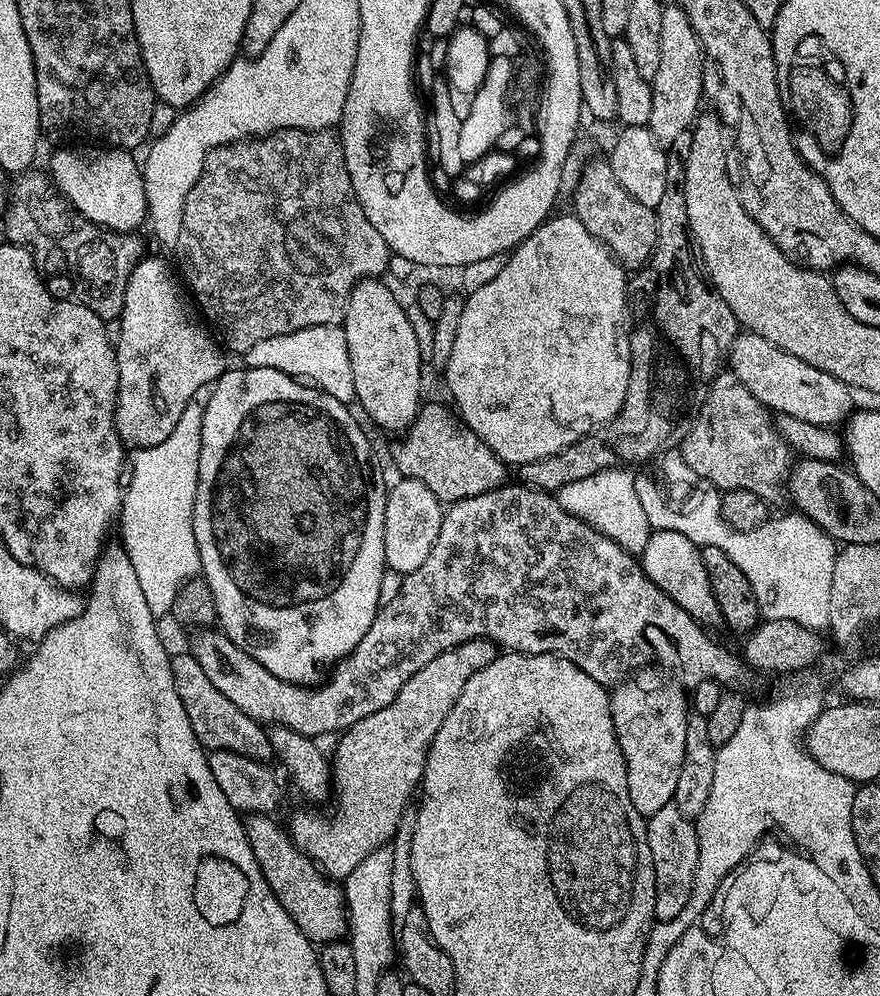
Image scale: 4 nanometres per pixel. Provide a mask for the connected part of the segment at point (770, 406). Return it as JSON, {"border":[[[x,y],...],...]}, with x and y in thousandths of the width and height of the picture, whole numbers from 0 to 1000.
{"border":[[[845,331],[838,336],[830,354],[830,371],[874,415],[911,420],[911,424],[955,428],[970,414],[970,394],[964,387],[948,380],[948,376],[939,376],[939,371],[930,371],[930,367],[893,355],[893,351],[856,333]]]}

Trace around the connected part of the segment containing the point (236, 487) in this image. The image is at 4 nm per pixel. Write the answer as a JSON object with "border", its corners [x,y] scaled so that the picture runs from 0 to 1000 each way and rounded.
{"border":[[[308,367],[260,368],[247,379],[239,393],[241,399],[232,406],[230,448],[225,456],[225,492],[218,513],[220,540],[225,544],[231,585],[236,588],[242,598],[249,630],[266,646],[281,648],[282,635],[297,635],[305,644],[301,647],[285,648],[284,654],[290,663],[298,665],[298,669],[302,669],[307,677],[325,685],[358,688],[378,668],[405,652],[407,645],[411,645],[411,637],[420,633],[427,615],[434,609],[432,589],[436,586],[436,574],[439,575],[436,525],[441,495],[439,486],[432,483],[427,466],[423,463],[423,446],[418,443],[417,436],[409,431],[408,424],[400,419],[401,411],[397,407],[384,404],[384,400]]]}

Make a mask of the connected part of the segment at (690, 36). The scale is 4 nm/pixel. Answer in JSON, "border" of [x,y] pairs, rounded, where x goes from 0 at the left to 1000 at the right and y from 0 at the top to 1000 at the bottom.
{"border":[[[756,7],[752,14],[752,62],[748,62],[748,74],[739,81],[743,103],[739,110],[739,122],[734,126],[749,145],[763,147],[770,135],[785,130],[797,111],[800,95],[800,51],[795,48],[793,34],[784,26],[784,18],[776,8]]]}

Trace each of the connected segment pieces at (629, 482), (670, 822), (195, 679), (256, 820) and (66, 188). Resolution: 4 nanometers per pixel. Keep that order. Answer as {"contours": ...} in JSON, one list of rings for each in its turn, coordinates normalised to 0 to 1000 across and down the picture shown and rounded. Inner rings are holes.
{"contours":[[[[709,468],[684,470],[680,476],[670,476],[670,480],[661,480],[657,484],[648,484],[648,488],[639,488],[631,499],[639,512],[672,526],[714,554],[728,556],[734,552],[735,542],[743,531],[734,520],[734,512],[730,512],[730,504],[725,504],[723,478],[714,474],[717,473]]],[[[767,806],[752,809],[748,817],[735,820],[739,861],[743,865],[745,901],[743,918],[747,925],[770,922],[770,917],[780,910],[784,894],[789,890],[789,873],[793,869],[793,837],[791,827],[770,813]]],[[[209,653],[195,659],[195,676],[198,693],[202,693],[207,709],[211,709],[211,721],[216,721],[216,729],[220,729],[220,737],[233,752],[256,751],[292,765],[305,765],[310,762],[301,728],[275,717],[275,713],[270,713],[270,709],[266,709],[266,705],[261,705],[261,701],[257,701],[252,693],[245,692],[243,685],[234,681],[230,669],[225,669],[217,654]]],[[[288,815],[276,820],[280,841],[289,861],[320,914],[334,922],[334,930],[348,938],[356,949],[367,950],[388,943],[397,935],[395,912],[391,893],[353,859],[341,854],[331,839],[308,818]]],[[[68,147],[56,163],[64,192],[105,225],[124,233],[155,233],[168,216],[164,175],[149,152],[122,147]]]]}

